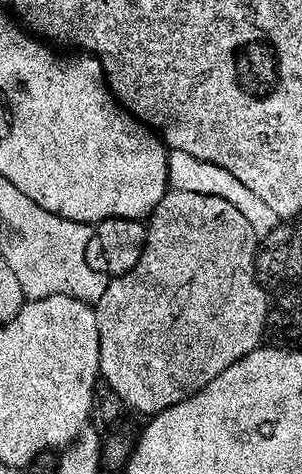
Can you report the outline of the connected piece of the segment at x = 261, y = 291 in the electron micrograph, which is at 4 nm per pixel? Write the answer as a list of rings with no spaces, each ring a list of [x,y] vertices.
[[[170,189],[165,199],[161,201],[148,218],[146,231],[146,246],[140,263],[128,275],[113,278],[107,284],[104,295],[96,302],[98,314],[98,326],[100,327],[100,377],[105,384],[120,395],[120,399],[126,404],[127,410],[135,409],[138,413],[150,413],[157,415],[168,411],[176,403],[184,403],[188,398],[195,397],[212,379],[220,379],[228,367],[240,363],[248,355],[252,355],[258,349],[263,348],[265,337],[268,337],[267,321],[272,308],[272,301],[266,298],[267,290],[258,283],[256,275],[256,255],[260,238],[256,231],[252,231],[252,223],[232,207],[225,199],[216,199],[212,195],[196,195],[192,191],[176,191]]]

